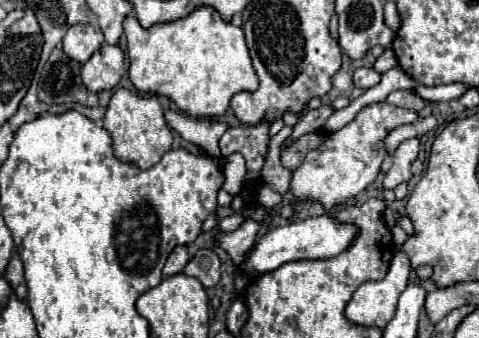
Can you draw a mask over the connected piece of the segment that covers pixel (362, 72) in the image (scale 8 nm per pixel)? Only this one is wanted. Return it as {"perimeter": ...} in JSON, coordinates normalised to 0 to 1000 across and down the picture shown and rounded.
{"perimeter":[[[754,198],[754,204],[741,204],[741,216],[737,216],[737,246],[741,246],[741,257],[749,257],[749,263],[775,263],[775,257],[783,257],[787,246],[791,246],[791,234],[795,234],[795,222],[783,210],[783,204],[762,204],[762,198]]]}

